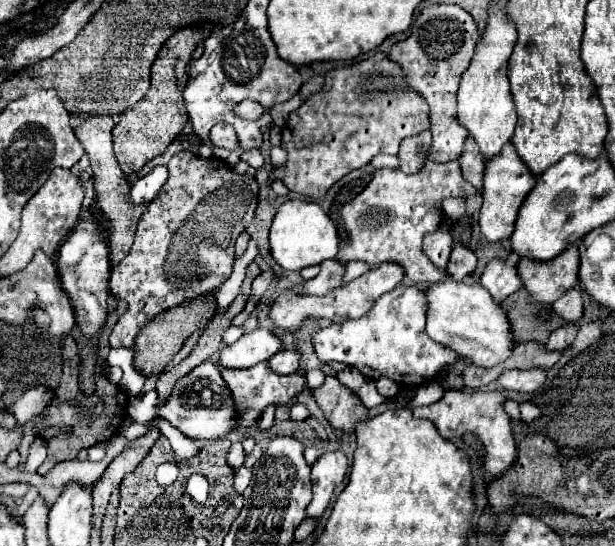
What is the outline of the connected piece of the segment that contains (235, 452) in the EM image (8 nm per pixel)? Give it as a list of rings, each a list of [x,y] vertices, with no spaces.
[[[234,442],[234,444],[230,446],[230,450],[228,450],[228,454],[226,454],[226,460],[230,462],[230,466],[232,466],[234,470],[242,466],[242,462],[244,462],[244,450],[242,450],[242,444],[240,444],[240,442]]]

